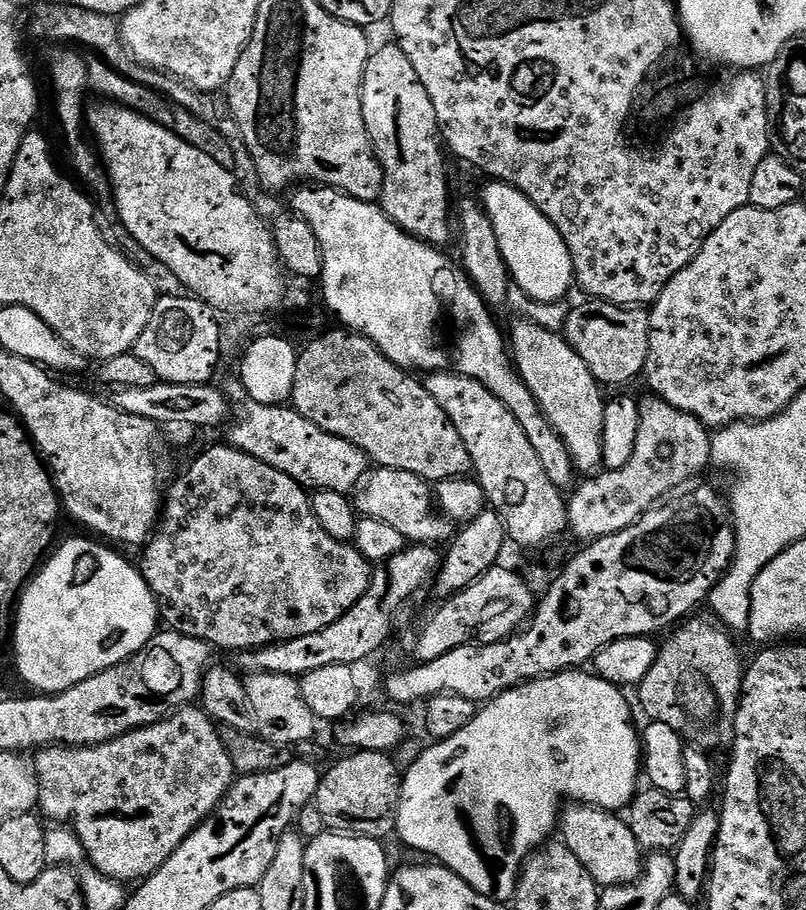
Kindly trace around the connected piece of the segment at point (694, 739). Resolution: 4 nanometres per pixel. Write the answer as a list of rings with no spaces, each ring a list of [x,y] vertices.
[[[691,620],[681,623],[673,636],[659,645],[650,674],[638,686],[640,708],[649,721],[674,726],[691,747],[712,754],[715,748],[727,749],[732,743],[745,665],[740,664],[740,652],[723,627]]]

